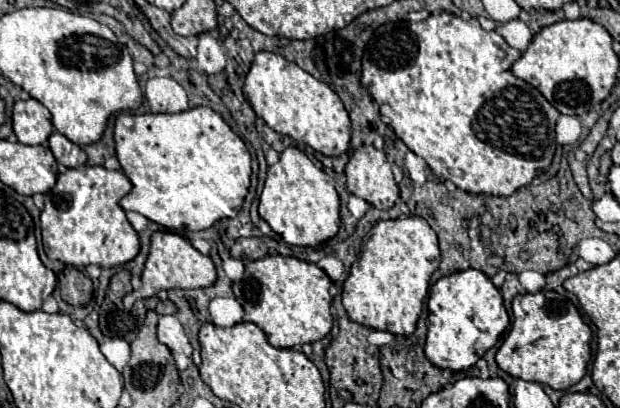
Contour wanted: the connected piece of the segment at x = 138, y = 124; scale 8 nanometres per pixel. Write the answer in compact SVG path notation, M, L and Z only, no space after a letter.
M192 107L192 109L182 111L182 113L146 113L146 115L120 113L116 117L116 125L114 125L114 141L116 141L116 157L122 165L122 171L132 183L132 191L126 193L120 199L120 205L122 205L124 211L136 211L136 213L144 215L146 219L150 219L150 221L154 221L154 223L158 223L158 225L162 225L170 231L176 231L176 233L208 229L216 221L220 221L224 217L234 217L240 211L240 207L244 203L244 197L248 193L248 187L250 187L250 153L248 153L244 141L228 127L228 123L222 119L222 115L216 113L214 109L210 109L210 107Z

